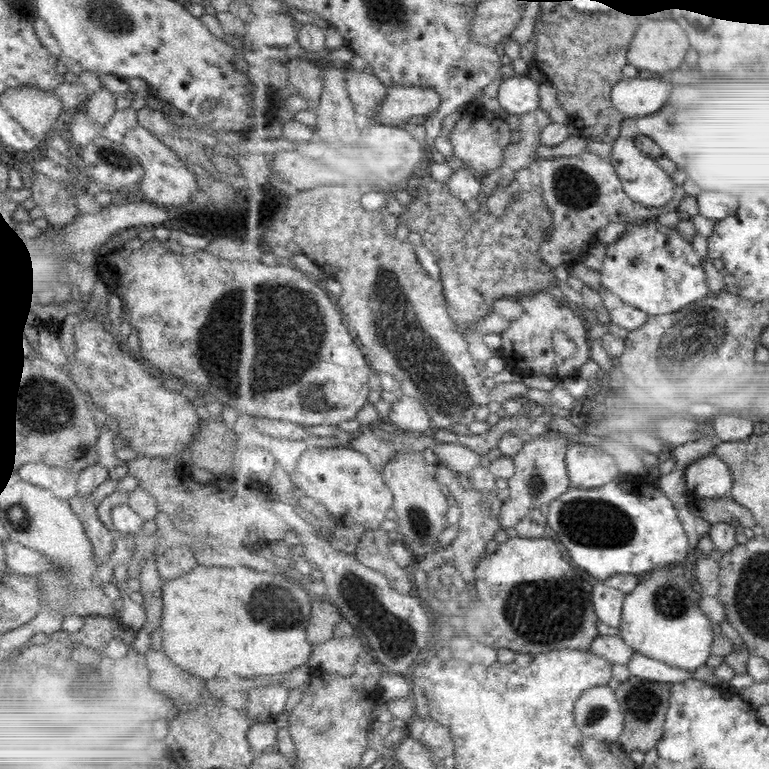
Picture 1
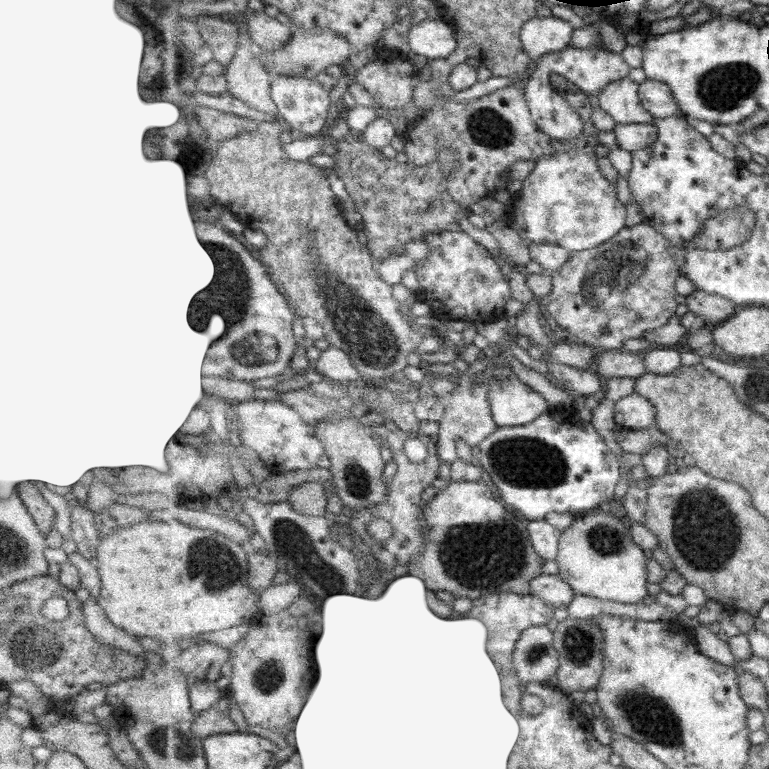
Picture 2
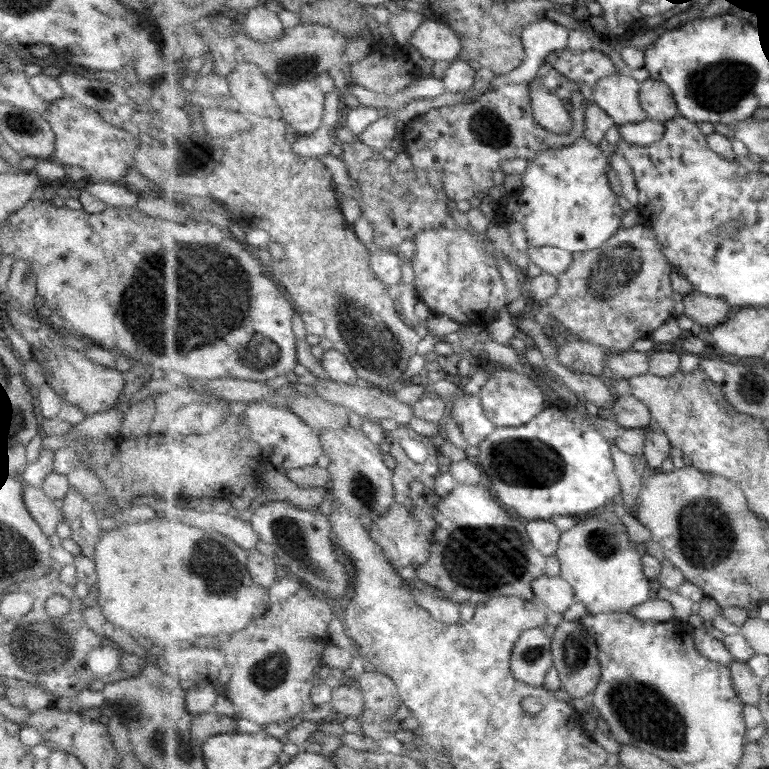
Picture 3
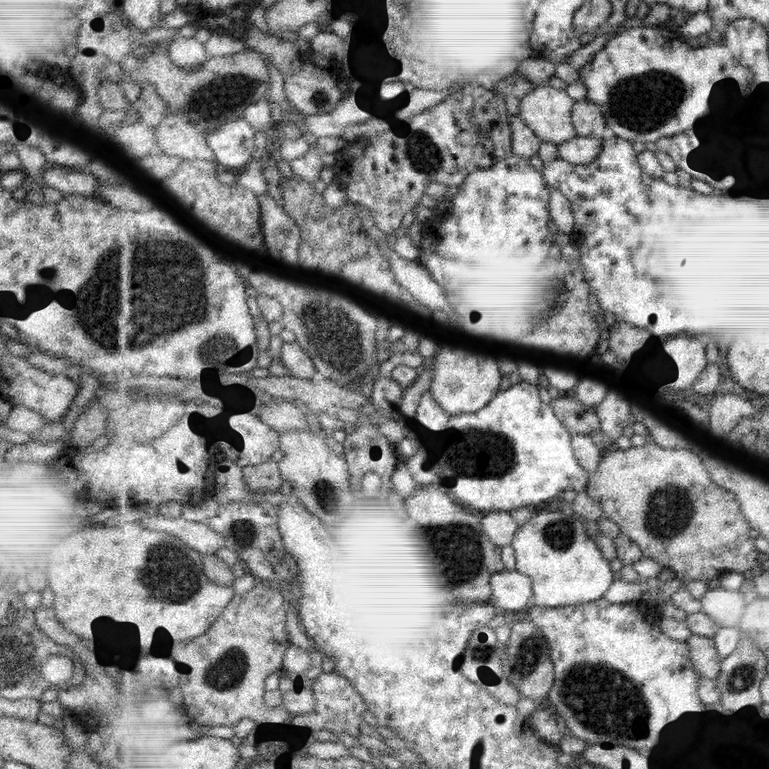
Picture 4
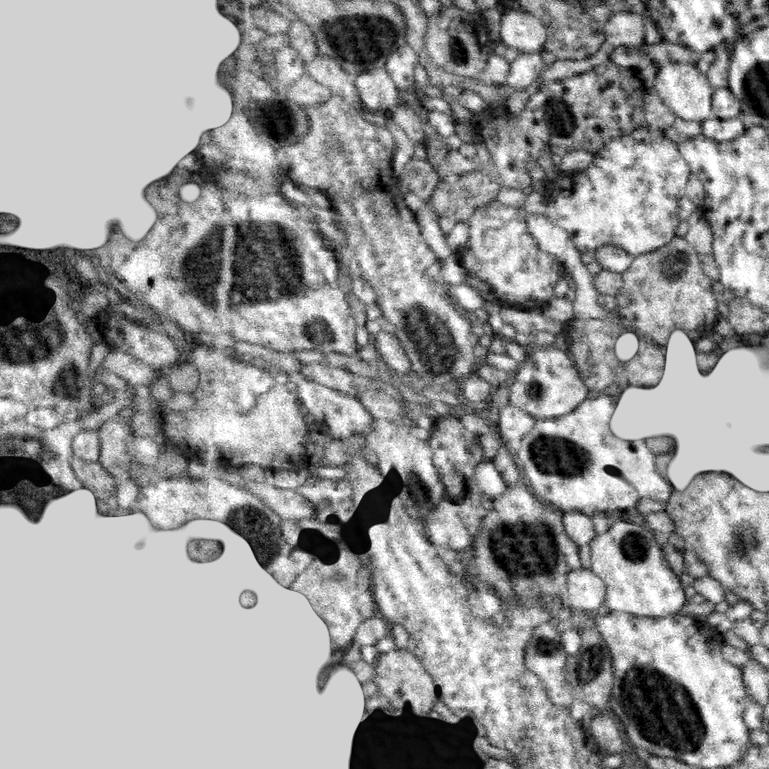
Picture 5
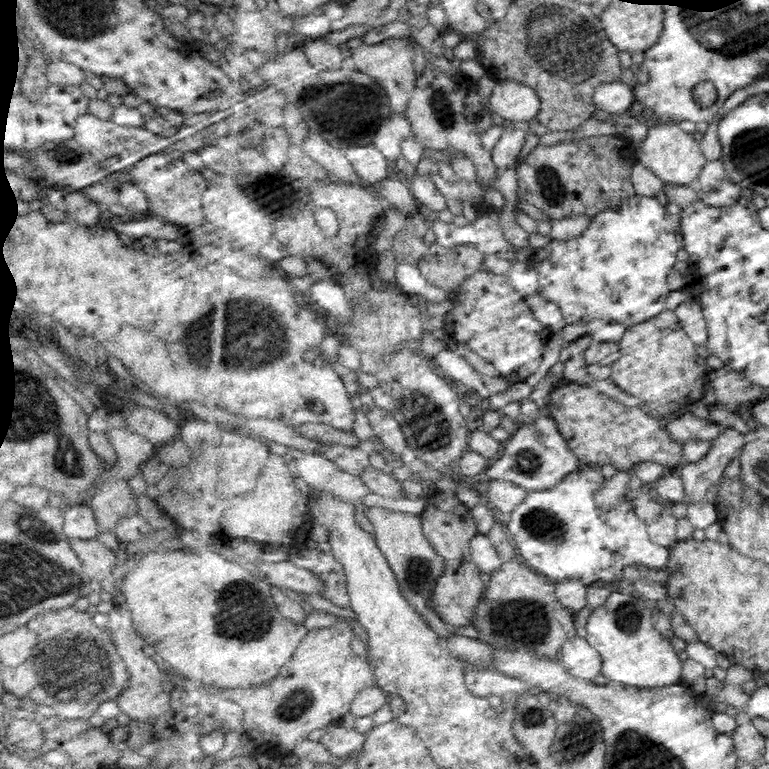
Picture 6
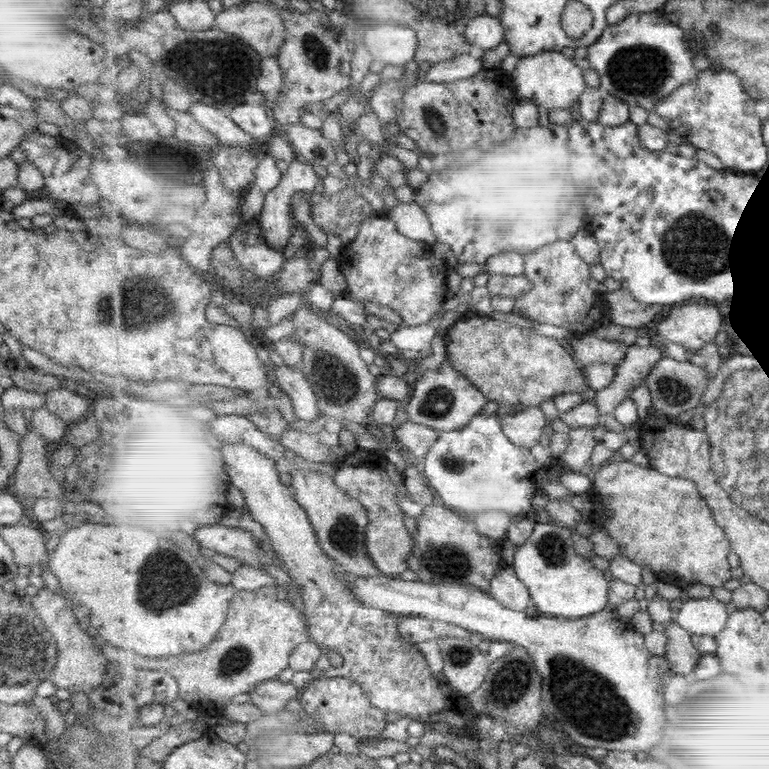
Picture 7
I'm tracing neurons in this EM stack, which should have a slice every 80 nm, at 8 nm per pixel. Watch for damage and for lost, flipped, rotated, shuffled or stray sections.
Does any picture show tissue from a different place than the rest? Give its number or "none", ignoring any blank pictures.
none

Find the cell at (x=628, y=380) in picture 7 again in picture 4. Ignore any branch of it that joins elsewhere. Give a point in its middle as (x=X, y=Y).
(x=616, y=411)

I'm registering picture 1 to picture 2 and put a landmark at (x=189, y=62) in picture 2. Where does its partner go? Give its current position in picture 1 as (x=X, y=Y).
(x=278, y=107)

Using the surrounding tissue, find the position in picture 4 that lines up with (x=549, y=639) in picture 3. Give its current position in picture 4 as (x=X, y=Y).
(x=506, y=635)

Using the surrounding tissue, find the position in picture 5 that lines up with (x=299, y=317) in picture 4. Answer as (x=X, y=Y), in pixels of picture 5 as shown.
(x=395, y=308)

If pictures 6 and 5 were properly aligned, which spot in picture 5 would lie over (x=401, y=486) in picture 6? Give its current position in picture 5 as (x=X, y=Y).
(x=408, y=415)

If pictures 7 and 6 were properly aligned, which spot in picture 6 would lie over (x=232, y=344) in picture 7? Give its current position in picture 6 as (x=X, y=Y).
(x=328, y=384)

